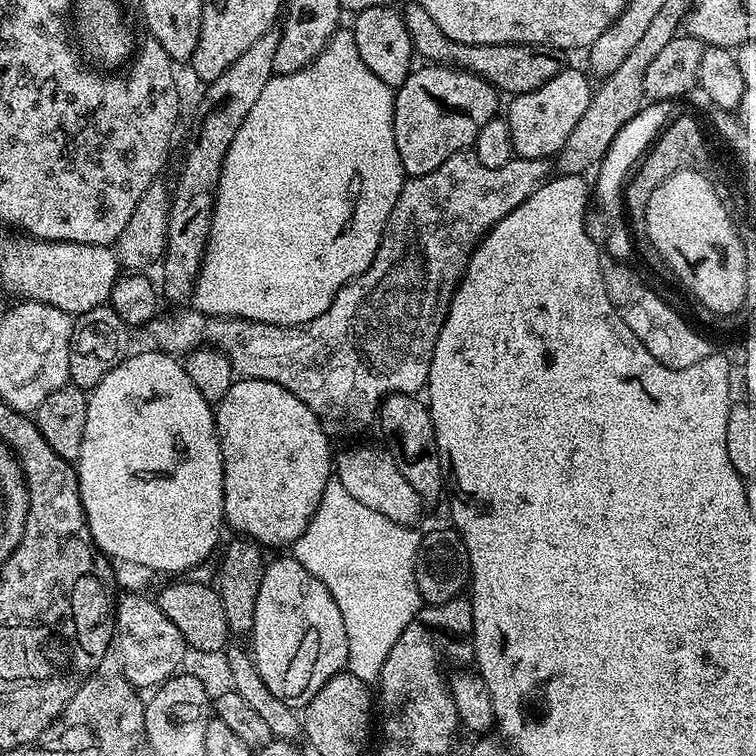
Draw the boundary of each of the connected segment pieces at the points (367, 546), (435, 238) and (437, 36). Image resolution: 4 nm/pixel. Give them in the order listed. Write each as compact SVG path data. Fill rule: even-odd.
M374 510L344 512L344 528L306 526L305 532L290 546L291 556L302 562L330 590L334 602L338 602L342 626L346 626L347 671L367 682L379 681L390 646L398 642L402 630L410 626L422 607L414 578L420 536L414 532Z
M465 150L446 158L430 174L409 176L398 194L398 202L386 222L386 230L374 262L361 276L356 276L318 318L294 328L243 320L241 316L221 318L189 310L173 316L157 315L146 326L157 349L177 358L199 348L219 348L230 358L233 373L246 380L269 380L282 384L306 406L314 410L329 433L356 436L378 420L380 404L395 392L416 394L427 385L434 346L440 325L448 317L452 295L468 269L468 260L481 238L510 210L520 205L530 193L549 179L548 160L516 156L497 169L484 166L475 151Z
M412 2L402 8L406 30L411 36L413 51L429 63L447 64L451 67L464 68L476 76L482 77L501 93L520 95L529 93L544 85L550 78L564 70L567 53L549 44L466 44L456 43L440 30L438 22L426 14L426 9L418 2Z

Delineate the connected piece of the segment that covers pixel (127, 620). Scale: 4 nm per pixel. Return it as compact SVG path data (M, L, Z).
M149 596L119 597L114 608L116 627L114 629L114 653L123 657L123 666L127 669L125 678L137 690L155 689L181 671L186 649L182 634L166 614Z

